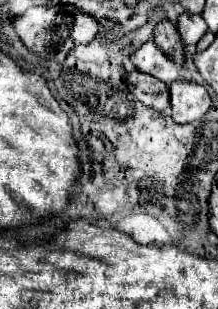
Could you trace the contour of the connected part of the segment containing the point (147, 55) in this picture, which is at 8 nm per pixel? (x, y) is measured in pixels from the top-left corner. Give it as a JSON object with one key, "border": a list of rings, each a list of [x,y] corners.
{"border":[[[151,40],[145,42],[139,50],[135,50],[131,60],[137,66],[137,70],[159,78],[167,86],[169,86],[169,82],[179,80],[179,66],[173,64],[169,58],[165,58],[161,54],[161,50],[155,46],[155,42],[151,42]]]}

